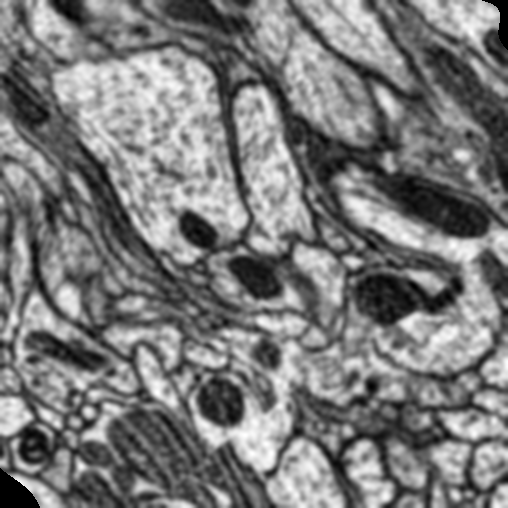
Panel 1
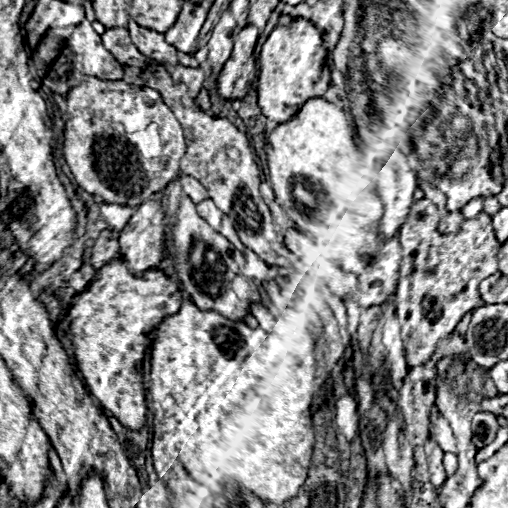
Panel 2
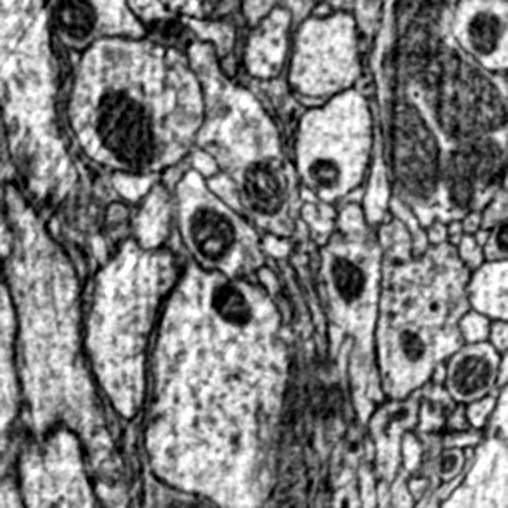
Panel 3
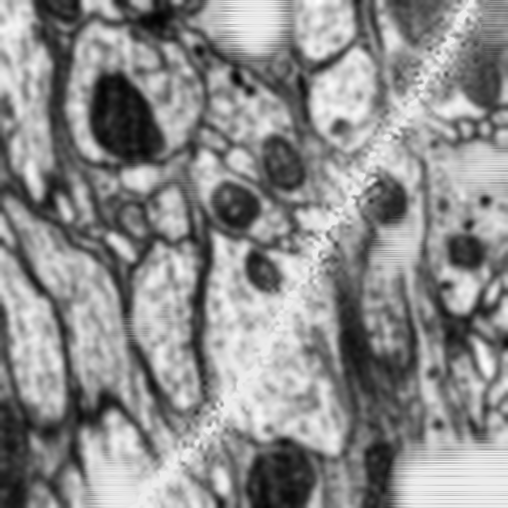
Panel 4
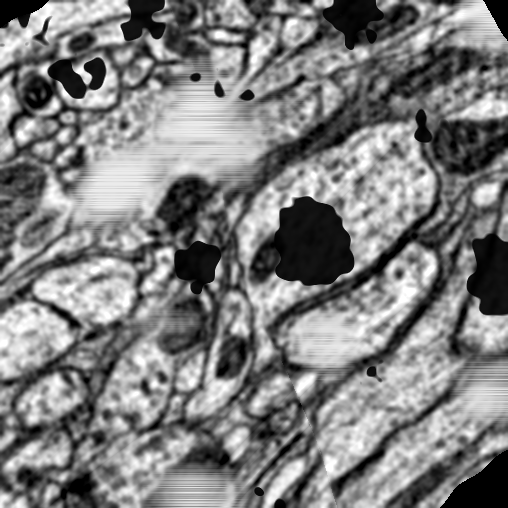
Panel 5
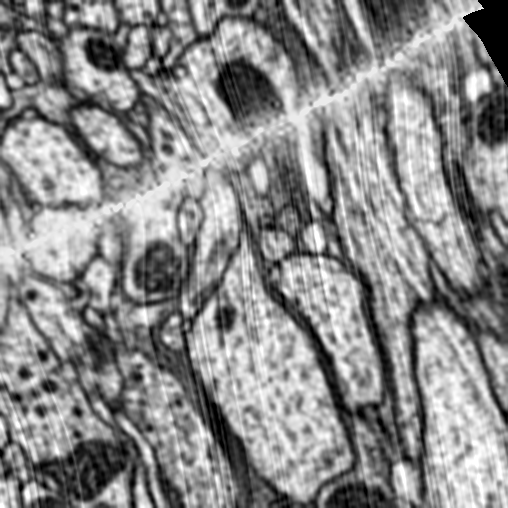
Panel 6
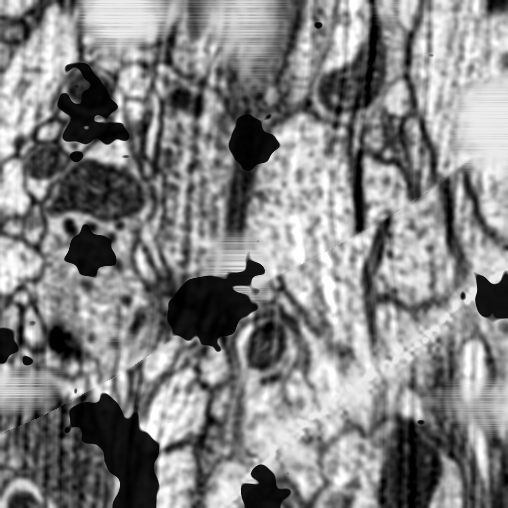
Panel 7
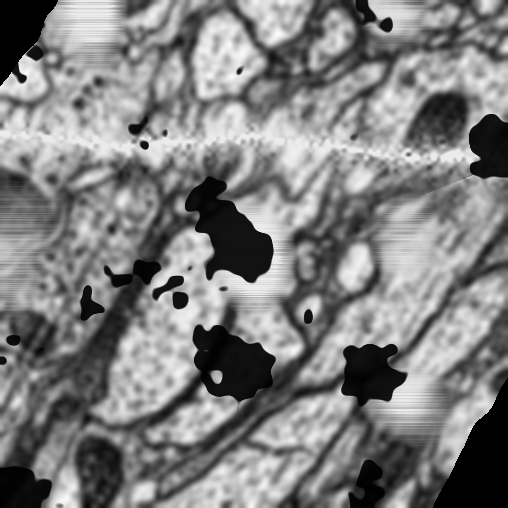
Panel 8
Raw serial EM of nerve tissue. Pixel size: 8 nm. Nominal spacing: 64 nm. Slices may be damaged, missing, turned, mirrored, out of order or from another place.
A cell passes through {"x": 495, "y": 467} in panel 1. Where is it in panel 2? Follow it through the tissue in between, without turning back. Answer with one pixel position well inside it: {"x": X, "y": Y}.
{"x": 156, "y": 12}

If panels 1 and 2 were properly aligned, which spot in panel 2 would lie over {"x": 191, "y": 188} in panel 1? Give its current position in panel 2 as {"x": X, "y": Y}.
{"x": 211, "y": 380}

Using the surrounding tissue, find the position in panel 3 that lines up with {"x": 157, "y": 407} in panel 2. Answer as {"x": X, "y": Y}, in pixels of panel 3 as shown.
{"x": 154, "y": 387}

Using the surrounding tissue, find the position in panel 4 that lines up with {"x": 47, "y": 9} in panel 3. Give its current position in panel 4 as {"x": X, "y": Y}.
{"x": 34, "y": 2}

